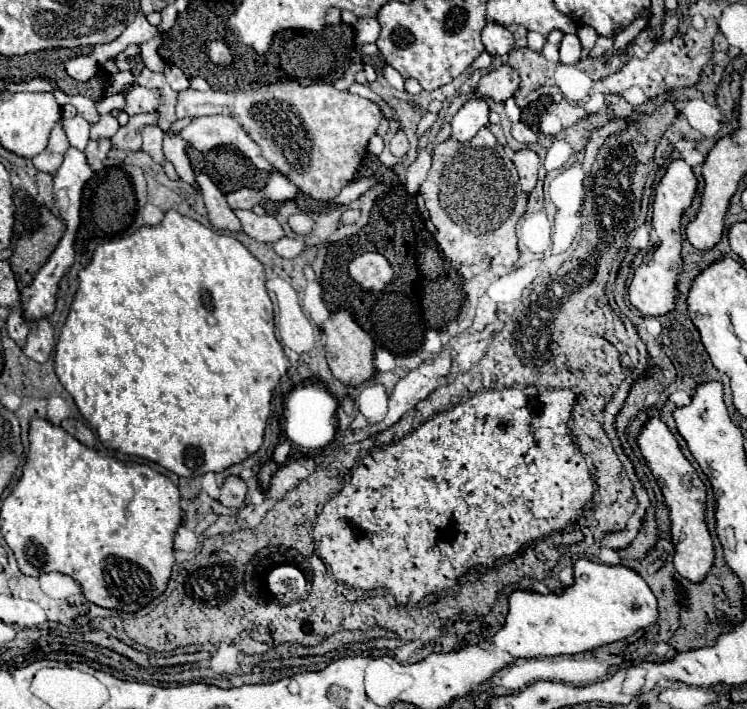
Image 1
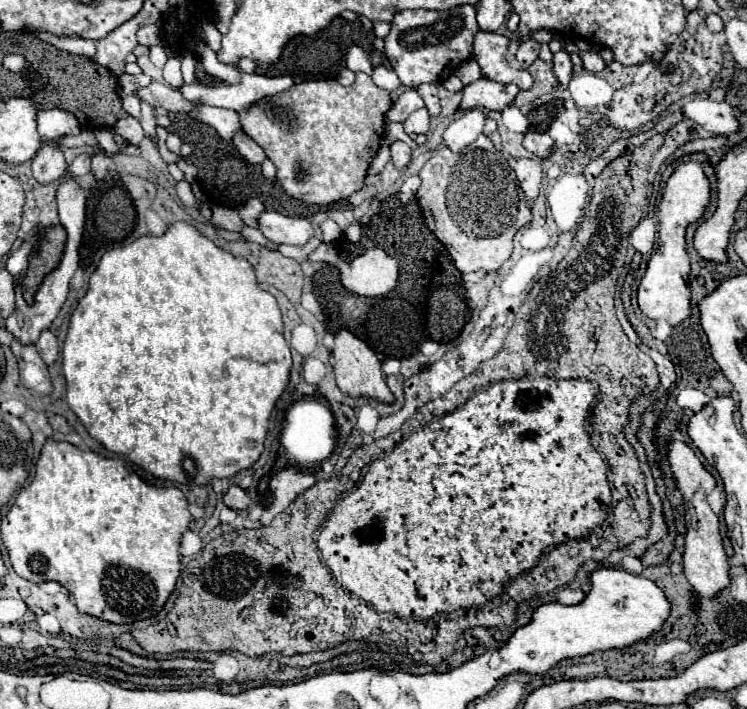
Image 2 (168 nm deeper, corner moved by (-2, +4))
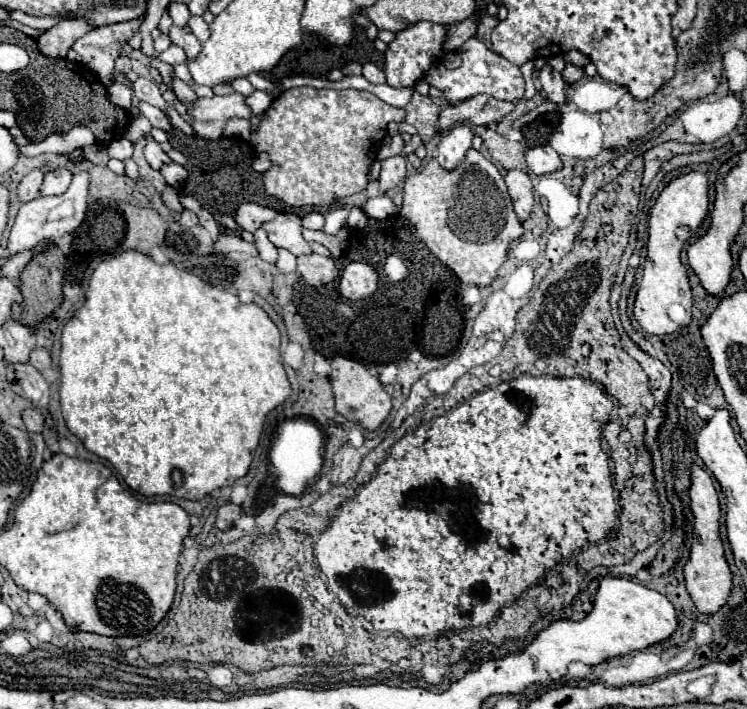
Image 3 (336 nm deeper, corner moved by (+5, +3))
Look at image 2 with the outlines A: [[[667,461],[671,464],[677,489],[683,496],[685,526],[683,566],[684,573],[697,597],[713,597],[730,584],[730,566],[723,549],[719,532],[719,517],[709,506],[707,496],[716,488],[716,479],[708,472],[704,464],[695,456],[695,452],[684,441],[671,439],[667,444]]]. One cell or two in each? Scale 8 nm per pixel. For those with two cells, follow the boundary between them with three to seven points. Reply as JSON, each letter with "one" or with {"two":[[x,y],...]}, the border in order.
{"A":"one"}

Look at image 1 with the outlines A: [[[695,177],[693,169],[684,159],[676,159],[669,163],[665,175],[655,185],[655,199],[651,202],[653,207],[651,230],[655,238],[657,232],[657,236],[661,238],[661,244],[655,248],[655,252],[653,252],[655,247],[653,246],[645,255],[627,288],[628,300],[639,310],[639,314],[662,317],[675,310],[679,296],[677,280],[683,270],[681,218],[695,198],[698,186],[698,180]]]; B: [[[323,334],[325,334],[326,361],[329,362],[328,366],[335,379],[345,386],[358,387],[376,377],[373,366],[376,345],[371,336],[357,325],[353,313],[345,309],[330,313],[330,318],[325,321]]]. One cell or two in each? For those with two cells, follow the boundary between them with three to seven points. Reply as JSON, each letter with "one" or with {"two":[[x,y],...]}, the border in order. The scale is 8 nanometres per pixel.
{"A":"one","B":"one"}

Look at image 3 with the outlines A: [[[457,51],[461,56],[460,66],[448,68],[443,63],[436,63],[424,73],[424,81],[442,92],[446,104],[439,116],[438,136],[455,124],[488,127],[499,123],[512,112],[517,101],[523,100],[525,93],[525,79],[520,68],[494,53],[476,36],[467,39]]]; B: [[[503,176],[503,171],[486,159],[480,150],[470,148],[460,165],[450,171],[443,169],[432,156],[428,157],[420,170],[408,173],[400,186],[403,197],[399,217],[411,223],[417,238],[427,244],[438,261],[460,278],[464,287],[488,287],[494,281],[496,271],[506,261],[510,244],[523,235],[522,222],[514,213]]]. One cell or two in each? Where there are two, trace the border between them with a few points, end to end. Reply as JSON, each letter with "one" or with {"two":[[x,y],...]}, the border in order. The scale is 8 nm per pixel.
{"A":{"two":[[514,103],[509,100],[489,96],[485,93],[479,93],[456,104],[446,105]]},"B":"one"}

